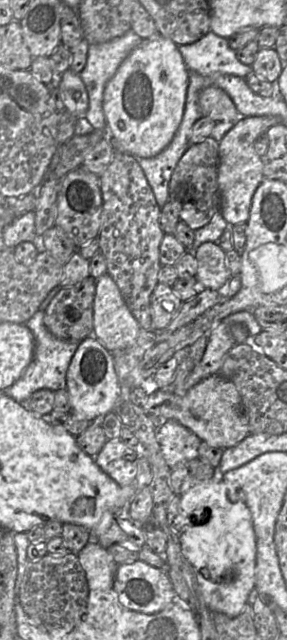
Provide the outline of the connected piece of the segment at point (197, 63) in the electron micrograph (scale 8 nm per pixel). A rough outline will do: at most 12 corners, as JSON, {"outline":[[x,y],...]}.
{"outline":[[211,30],[178,45],[187,68],[204,76],[245,78],[228,38]]}

